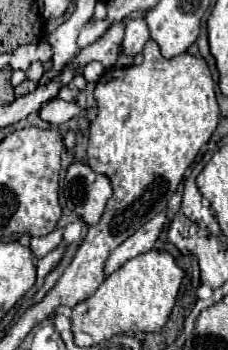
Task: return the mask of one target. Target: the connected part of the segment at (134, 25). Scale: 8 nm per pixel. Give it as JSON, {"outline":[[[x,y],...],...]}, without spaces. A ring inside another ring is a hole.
{"outline":[[[143,17],[131,19],[125,25],[125,37],[123,37],[123,55],[117,61],[117,67],[129,67],[133,55],[143,51],[143,45],[149,41],[149,29]]]}

